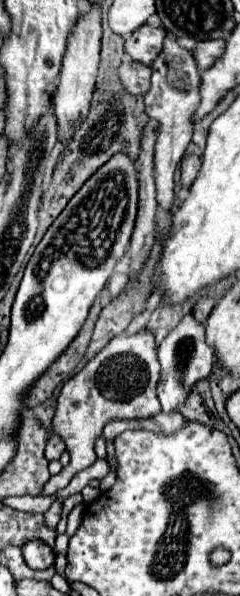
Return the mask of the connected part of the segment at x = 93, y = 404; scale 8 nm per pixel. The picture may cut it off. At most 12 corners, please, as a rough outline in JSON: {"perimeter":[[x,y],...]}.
{"perimeter":[[150,332],[116,336],[58,396],[52,432],[70,464],[56,494],[96,462],[112,420],[160,414]]}

